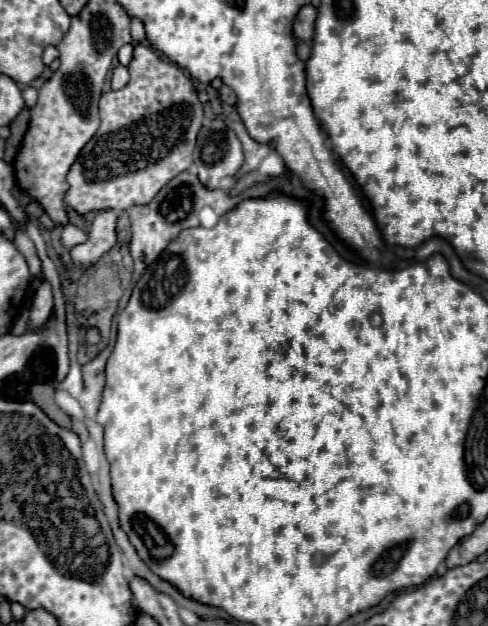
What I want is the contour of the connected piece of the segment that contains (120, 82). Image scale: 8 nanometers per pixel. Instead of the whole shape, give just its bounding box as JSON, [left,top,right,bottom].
[112,65,130,89]

